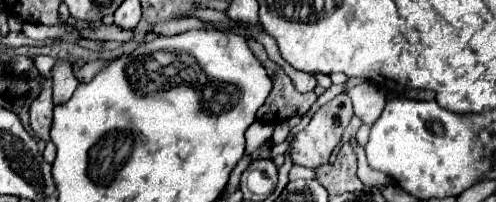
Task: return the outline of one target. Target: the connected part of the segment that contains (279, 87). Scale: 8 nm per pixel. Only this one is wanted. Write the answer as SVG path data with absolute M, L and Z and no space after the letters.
M250 41L252 51L256 53L256 57L262 61L262 65L266 67L270 79L274 81L274 89L268 95L266 103L258 109L258 121L264 123L278 123L284 119L290 119L292 115L304 115L318 99L318 95L314 91L310 93L298 93L290 81L290 77L282 71L282 67L278 67L276 63L272 63L266 55L266 49L260 47L258 43Z

